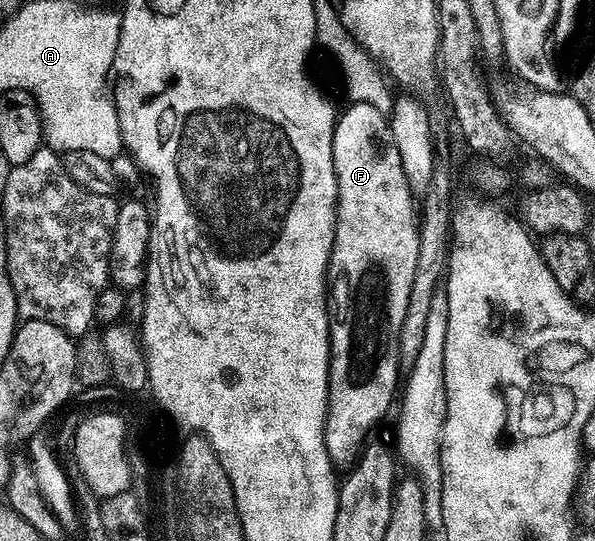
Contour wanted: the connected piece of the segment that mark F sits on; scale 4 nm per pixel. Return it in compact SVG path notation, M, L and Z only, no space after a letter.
M351 104L347 106L347 109L342 109L341 115L335 121L335 133L333 134L333 166L335 167L335 177L337 178L337 202L335 203L335 237L333 238L333 246L331 247L331 263L329 265L329 327L331 330L331 366L327 369L327 423L323 425L323 441L327 447L327 453L331 459L332 465L340 466L339 464L347 464L347 466L354 465L355 461L359 459L364 447L367 435L371 432L371 427L386 414L391 408L391 403L396 403L397 390L395 394L395 387L397 389L401 384L401 371L399 366L398 356L398 342L399 342L399 331L401 330L402 323L405 322L406 307L409 306L410 300L410 288L413 286L414 272L417 270L418 260L418 240L419 240L419 220L417 219L417 200L413 195L413 189L411 184L408 182L405 176L405 170L403 169L403 162L399 157L399 150L397 148L397 142L393 138L391 133L391 126L388 117L381 110L377 110L373 106L368 104Z

